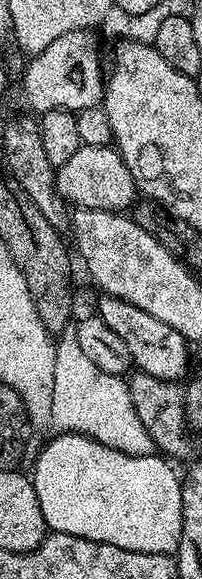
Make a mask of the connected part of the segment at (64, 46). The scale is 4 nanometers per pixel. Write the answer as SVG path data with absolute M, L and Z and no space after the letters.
M74 30L65 32L65 36L57 36L45 52L34 55L27 66L27 71L23 74L23 98L27 101L27 106L36 115L48 114L51 110L70 110L80 112L85 109L98 107L103 100L103 87L105 85L105 62L99 59L99 42L95 39L96 31Z

